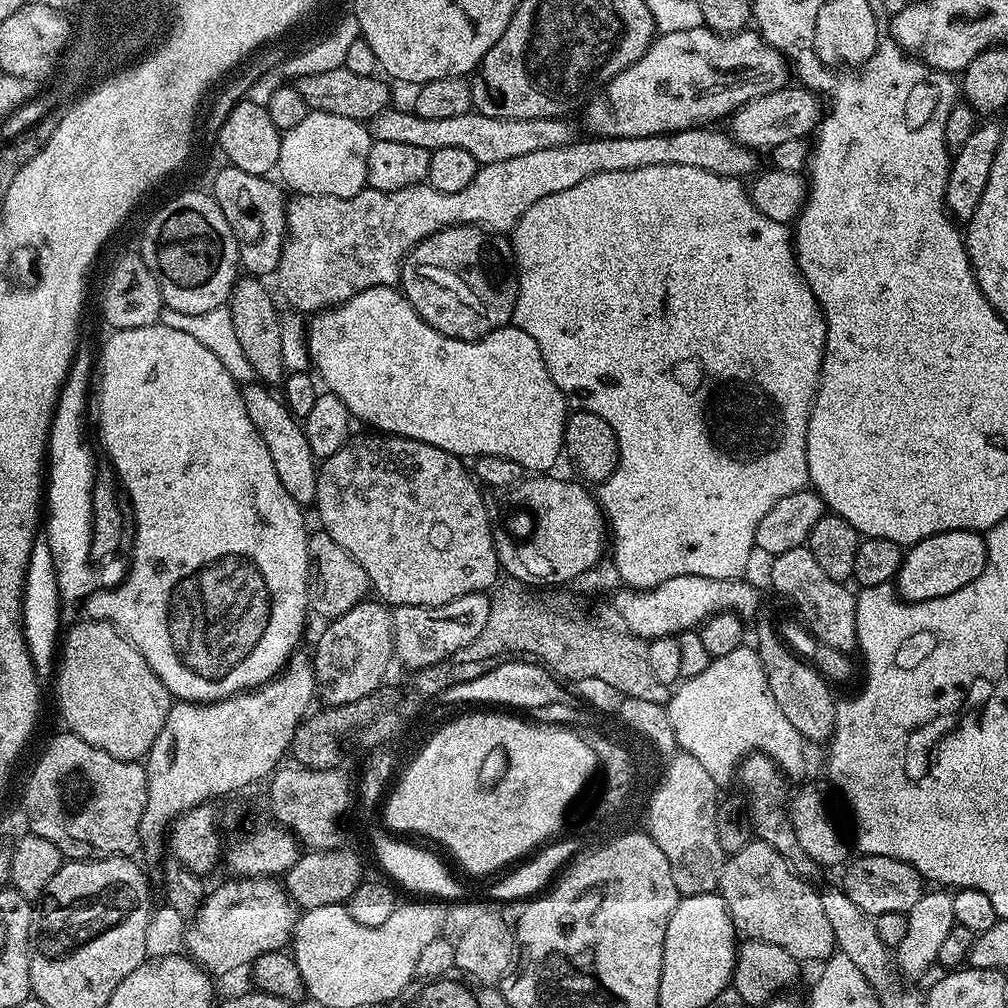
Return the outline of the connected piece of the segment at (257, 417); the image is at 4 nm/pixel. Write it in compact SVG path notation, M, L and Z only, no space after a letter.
M260 382L244 384L242 388L242 402L246 406L246 414L250 422L254 422L254 430L262 434L262 442L266 442L266 450L270 450L270 462L274 462L274 471L282 482L286 494L294 498L301 506L311 505L316 499L316 474L318 461L310 450L310 442L306 442L304 425L293 416L283 399L276 396L271 387Z

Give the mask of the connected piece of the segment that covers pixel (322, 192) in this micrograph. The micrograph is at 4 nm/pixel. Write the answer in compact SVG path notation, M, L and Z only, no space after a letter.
M309 111L306 118L302 118L302 122L298 122L298 126L294 126L294 130L283 133L280 137L280 162L278 165L278 173L280 172L279 179L293 193L301 196L329 196L330 198L354 198L354 194L358 194L368 183L368 175L366 174L366 162L370 154L370 146L372 145L372 133L368 131L367 127L359 120L351 120L350 118L342 118L338 114L326 114L325 112Z

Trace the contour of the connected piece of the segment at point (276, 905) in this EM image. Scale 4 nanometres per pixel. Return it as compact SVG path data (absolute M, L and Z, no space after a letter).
M270 876L228 878L225 884L205 895L203 904L185 927L183 947L205 972L219 978L243 964L251 966L262 954L287 949L297 919L298 909L279 879Z

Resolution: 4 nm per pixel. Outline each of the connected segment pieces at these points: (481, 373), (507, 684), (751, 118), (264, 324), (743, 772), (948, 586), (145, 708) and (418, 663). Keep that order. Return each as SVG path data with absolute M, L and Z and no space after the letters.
M395 287L390 288L367 288L354 298L336 305L335 308L323 309L311 317L306 324L306 343L308 346L308 358L314 365L316 364L315 375L322 381L323 387L327 391L334 393L342 402L346 402L349 412L357 421L365 420L369 424L369 429L380 434L390 436L405 436L418 442L426 442L430 446L438 446L438 450L446 450L450 454L461 458L475 458L478 456L501 456L510 462L518 462L525 470L532 474L544 474L556 464L556 459L564 452L564 427L570 415L570 404L564 392L550 378L550 374L544 365L542 350L538 350L538 342L526 334L519 326L509 326L499 328L490 334L486 334L481 340L459 340L450 338L434 326L430 326L414 310L412 303L407 300L403 291Z
M522 658L513 660L516 661L501 661L493 665L492 667L494 668L482 673L471 681L455 681L447 685L441 691L441 703L446 706L461 706L469 704L476 698L498 698L498 700L514 702L515 705L526 704L526 706L528 706L528 704L530 704L535 710L554 703L571 703L572 697L570 697L565 690L567 687L542 664L534 660L525 660Z
M803 86L792 87L779 88L774 90L774 94L754 98L737 108L730 117L732 139L753 150L761 150L760 148L770 150L774 146L778 146L778 142L786 142L789 138L811 137L822 119L821 97L809 88Z
M245 275L237 279L232 287L230 311L234 322L234 334L238 338L240 356L252 367L257 381L268 386L276 386L283 381L286 375L284 365L284 330L282 316L276 313L276 304L270 293L264 289L263 279Z
M762 753L749 754L742 760L738 769L738 778L742 780L745 790L750 796L750 814L753 821L753 829L757 839L766 842L772 848L782 854L785 861L791 866L792 871L797 876L803 877L809 882L822 874L820 864L814 862L812 858L802 848L798 842L798 836L794 833L791 815L788 811L788 793L786 794L787 779L782 770L771 757Z
M970 530L939 532L930 538L922 538L905 551L894 584L899 595L909 602L942 598L954 594L954 590L962 590L962 586L970 586L970 582L982 574L987 557L988 541L981 533Z
M84 618L71 625L67 631L68 637L66 635L63 637L62 655L58 660L58 674L60 670L60 677L56 680L56 696L60 699L60 712L64 715L65 722L68 723L65 724L67 731L86 742L90 742L90 746L94 746L98 750L106 750L106 754L110 754L119 760L143 761L147 757L148 751L154 746L154 738L158 738L159 732L162 731L162 725L166 723L166 714L170 714L174 703L172 693L166 690L166 686L162 686L162 678L158 678L158 674L154 674L154 670L150 670L146 658L142 658L142 654L138 654L138 650L134 645L114 625L107 624L105 620L89 620Z
M482 592L466 594L454 602L446 602L442 606L434 606L433 608L395 605L391 609L392 646L395 659L399 663L401 660L408 667L408 670L417 670L432 668L436 663L442 663L455 657L456 652L462 650L462 646L470 646L470 642L474 642L474 638L478 638L478 634L482 634L482 630L486 627L486 618L490 618L491 609L491 599Z

